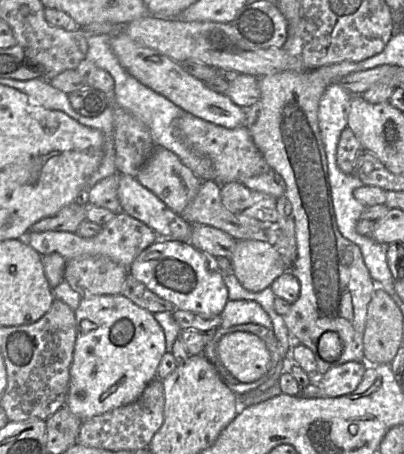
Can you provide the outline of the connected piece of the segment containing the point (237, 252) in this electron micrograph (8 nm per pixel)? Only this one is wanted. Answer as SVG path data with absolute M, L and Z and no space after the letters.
M237 241L230 262L231 273L250 292L263 291L287 271L283 256L267 241Z

